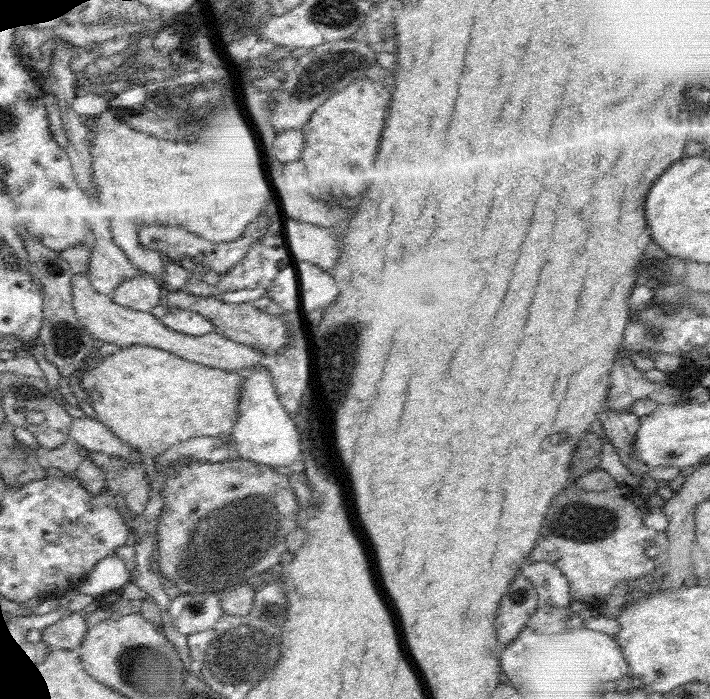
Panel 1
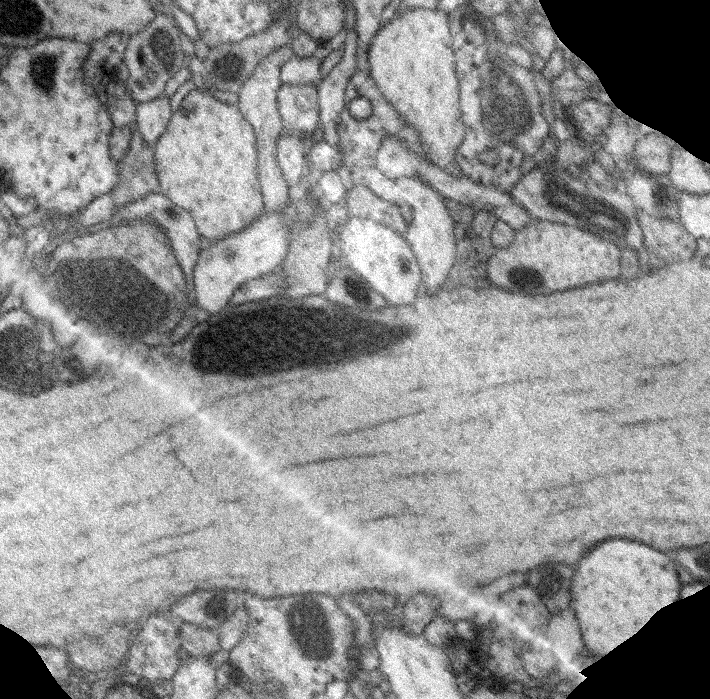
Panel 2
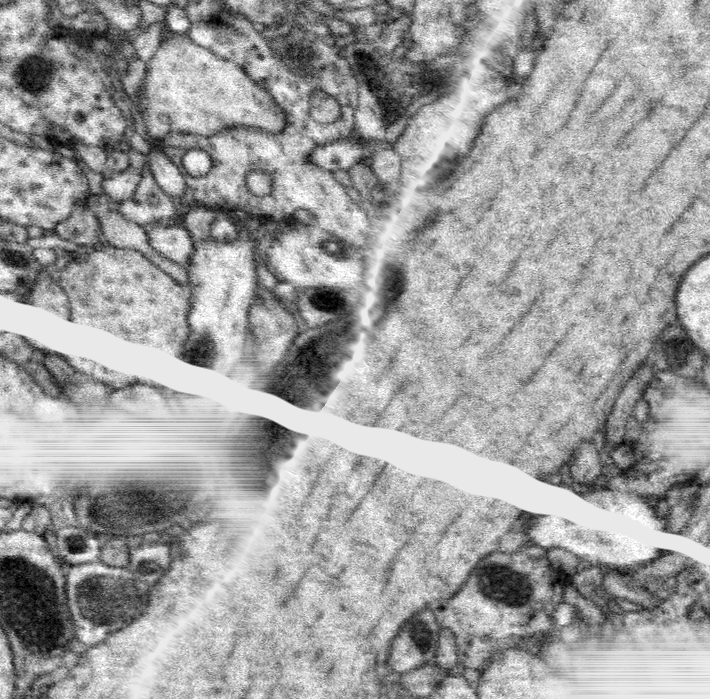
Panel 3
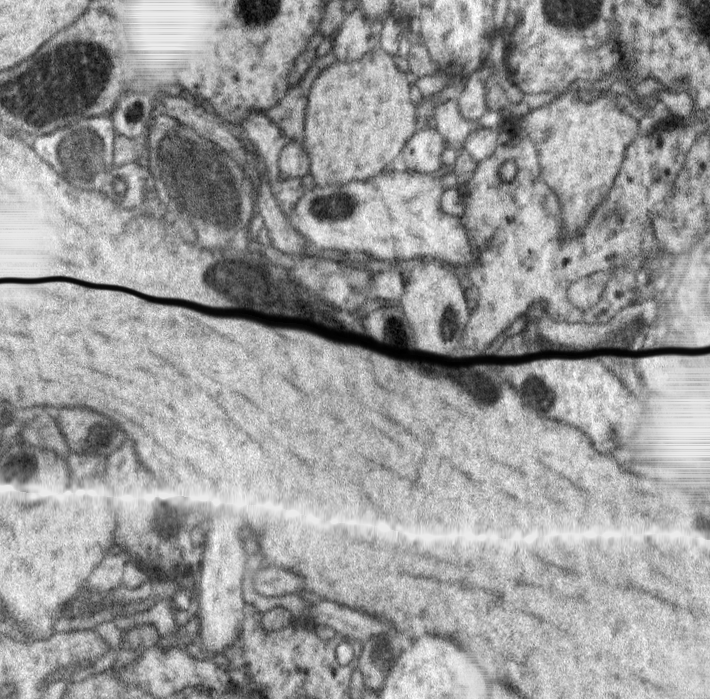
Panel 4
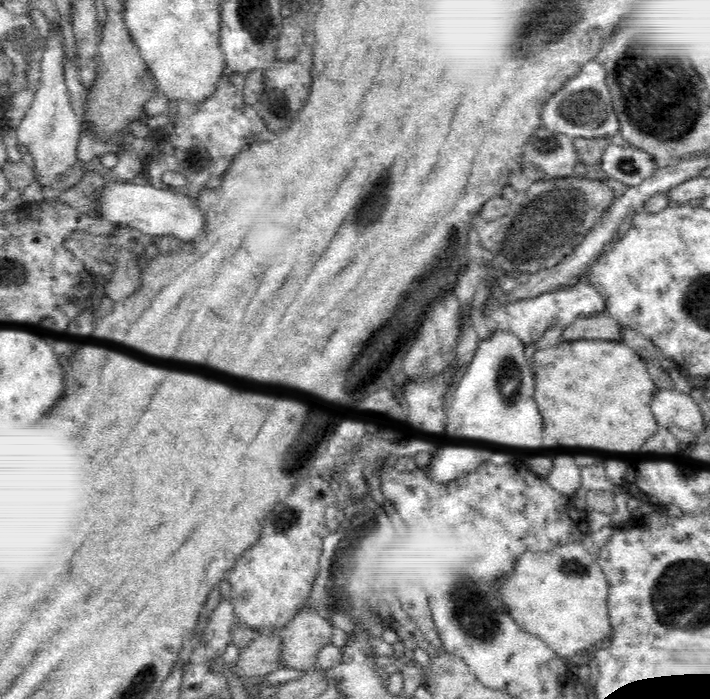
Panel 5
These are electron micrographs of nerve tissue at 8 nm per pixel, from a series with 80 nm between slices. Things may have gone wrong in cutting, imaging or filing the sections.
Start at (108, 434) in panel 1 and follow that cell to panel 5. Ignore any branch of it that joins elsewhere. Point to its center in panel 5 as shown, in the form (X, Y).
(684, 417)

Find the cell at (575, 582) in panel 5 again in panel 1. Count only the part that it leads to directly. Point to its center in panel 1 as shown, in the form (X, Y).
(134, 172)

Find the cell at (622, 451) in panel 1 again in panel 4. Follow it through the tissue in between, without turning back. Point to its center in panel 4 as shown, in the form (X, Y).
(269, 582)

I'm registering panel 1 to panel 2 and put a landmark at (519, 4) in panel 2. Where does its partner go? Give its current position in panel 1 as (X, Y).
(123, 48)

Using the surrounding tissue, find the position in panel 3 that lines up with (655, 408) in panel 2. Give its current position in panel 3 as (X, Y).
(630, 155)

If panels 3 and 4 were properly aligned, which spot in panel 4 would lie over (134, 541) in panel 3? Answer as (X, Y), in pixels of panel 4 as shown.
(143, 172)

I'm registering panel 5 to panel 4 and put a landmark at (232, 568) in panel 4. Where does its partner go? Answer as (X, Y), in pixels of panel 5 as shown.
(141, 213)

